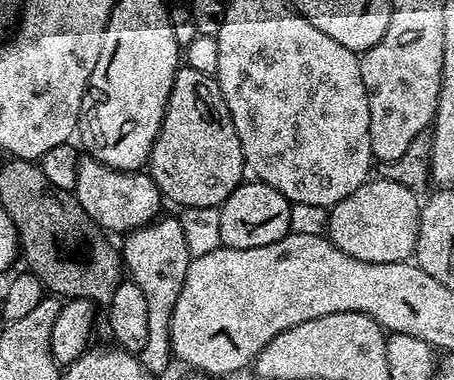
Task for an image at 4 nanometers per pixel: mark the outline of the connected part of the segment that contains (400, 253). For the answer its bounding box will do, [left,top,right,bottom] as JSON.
[328,178,419,264]

